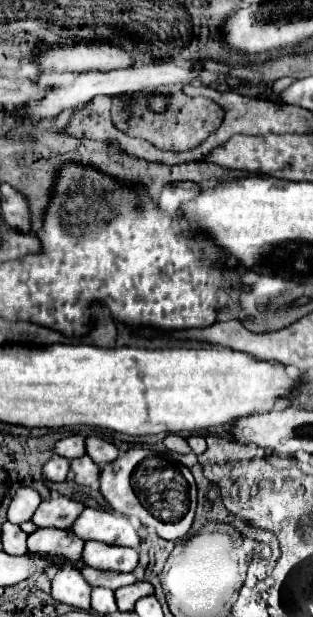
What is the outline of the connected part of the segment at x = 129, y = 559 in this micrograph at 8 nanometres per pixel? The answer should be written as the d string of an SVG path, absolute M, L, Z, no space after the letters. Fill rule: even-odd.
M87 541L83 549L83 561L89 567L105 571L133 571L139 563L137 549L103 545L101 541Z

